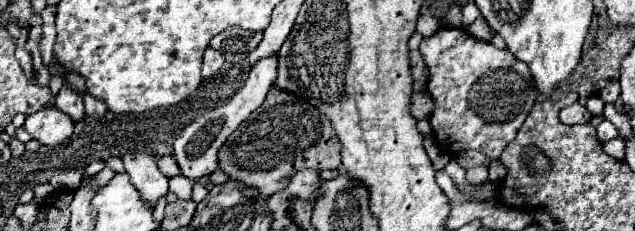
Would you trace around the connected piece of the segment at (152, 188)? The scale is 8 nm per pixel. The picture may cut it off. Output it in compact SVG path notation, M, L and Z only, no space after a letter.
M146 149L130 151L122 157L122 161L124 161L126 173L130 175L130 181L134 183L134 187L138 187L142 199L156 205L158 199L168 193L168 177L164 177L158 171L154 153Z

